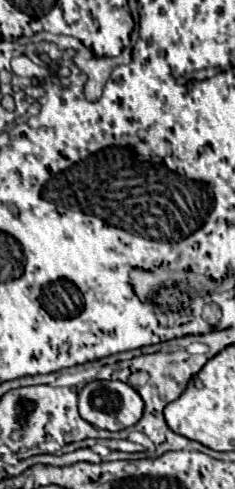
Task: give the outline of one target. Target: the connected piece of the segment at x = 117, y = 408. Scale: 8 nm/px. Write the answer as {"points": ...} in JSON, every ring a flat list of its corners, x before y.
{"points":[[94,380,94,382,86,384,84,390,80,392,78,408,80,408,80,416,86,422,90,422,92,426,96,426,100,430,118,432,118,430,126,430,126,428,134,426,142,418,144,400,140,398,140,394,134,388,130,388,124,382,118,382,118,380]]}

